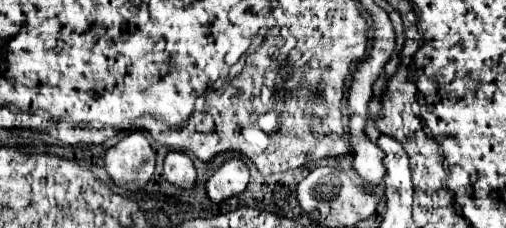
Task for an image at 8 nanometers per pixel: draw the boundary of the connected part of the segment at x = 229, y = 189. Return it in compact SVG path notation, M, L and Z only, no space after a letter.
M231 158L227 160L207 182L207 196L211 202L221 204L233 196L245 192L249 184L249 170L243 160Z

